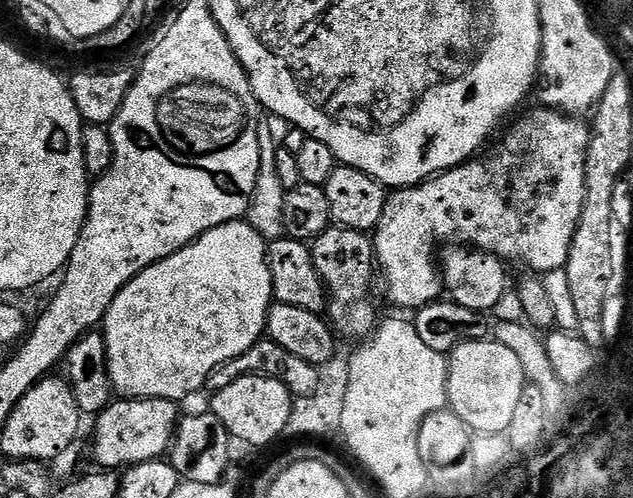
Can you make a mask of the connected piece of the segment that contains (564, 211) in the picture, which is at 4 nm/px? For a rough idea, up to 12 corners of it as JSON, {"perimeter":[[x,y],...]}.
{"perimeter":[[535,106],[484,160],[392,191],[399,308],[444,295],[439,240],[567,267],[592,129]]}

